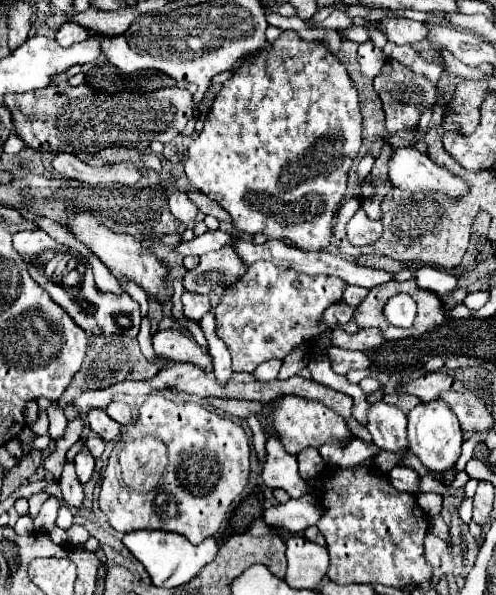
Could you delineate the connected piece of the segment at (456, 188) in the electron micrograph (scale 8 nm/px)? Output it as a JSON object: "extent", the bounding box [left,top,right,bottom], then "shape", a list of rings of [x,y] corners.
{"extent":[389,148,469,200],"shape":[[[393,148],[389,178],[393,186],[401,190],[441,192],[451,200],[461,200],[469,192],[469,186],[461,176],[435,164],[427,154],[415,148]]]}

